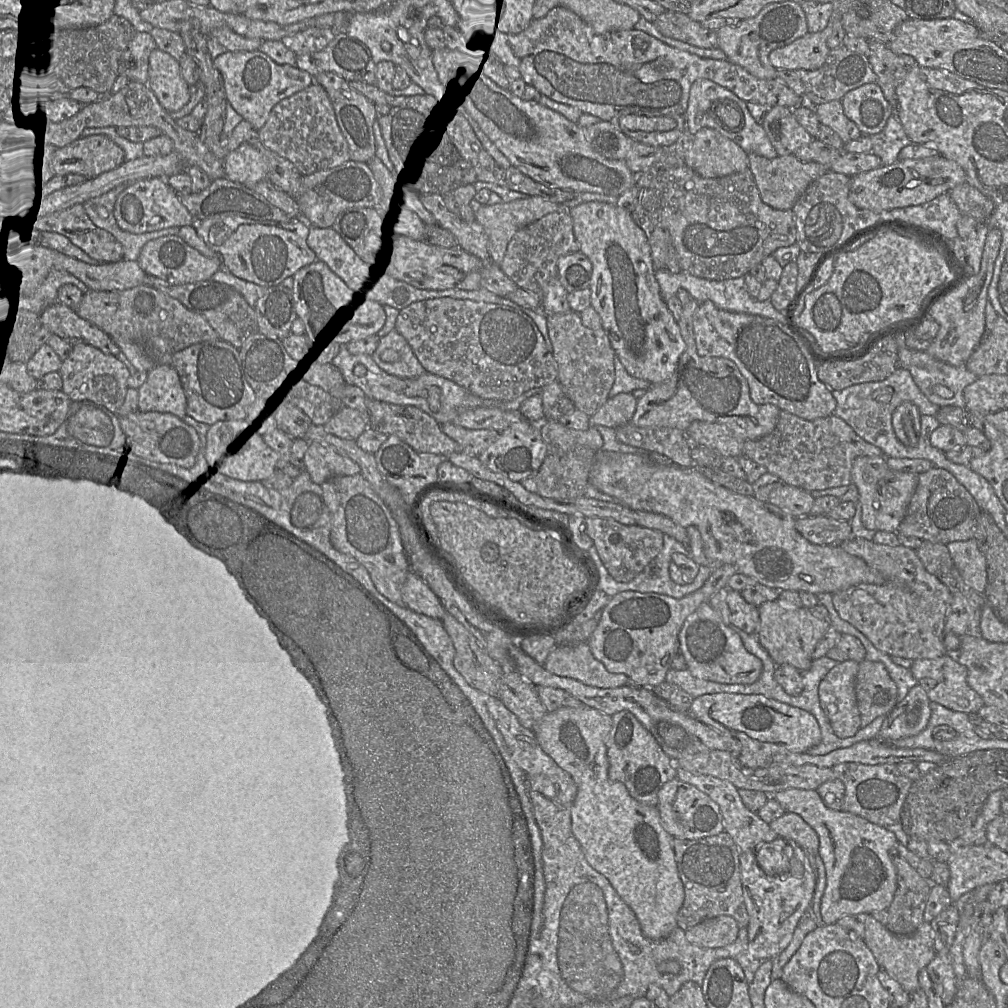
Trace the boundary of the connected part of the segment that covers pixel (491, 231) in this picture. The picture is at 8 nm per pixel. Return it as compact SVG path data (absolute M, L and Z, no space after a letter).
M539 196L481 205L475 212L475 220L486 232L491 260L500 265L514 234L524 226L555 211L558 206L558 203Z

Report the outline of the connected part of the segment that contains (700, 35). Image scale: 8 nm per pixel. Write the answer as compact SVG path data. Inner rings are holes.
M665 11L652 22L661 34L700 48L718 48L717 31L703 28L687 14Z

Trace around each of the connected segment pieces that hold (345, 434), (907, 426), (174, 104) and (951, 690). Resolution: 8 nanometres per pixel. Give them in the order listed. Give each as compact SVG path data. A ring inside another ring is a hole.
M343 406L324 426L331 434L356 441L369 427L369 413Z
M911 402L899 405L892 414L892 426L897 439L907 447L917 445L921 432L921 414Z
M157 48L149 56L147 84L170 113L180 110L189 101L190 86L182 76L179 60Z
M955 655L917 659L913 661L910 670L919 682L924 678L937 681L937 685L928 690L932 702L966 714L976 714L985 705L982 697L968 685L968 669L955 659ZM958 698L966 698L969 704L960 706Z

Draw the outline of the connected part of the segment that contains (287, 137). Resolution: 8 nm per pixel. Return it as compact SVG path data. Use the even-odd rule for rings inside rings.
M316 80L307 88L279 101L258 134L264 146L291 161L303 176L350 160L348 144L337 123L330 98Z

